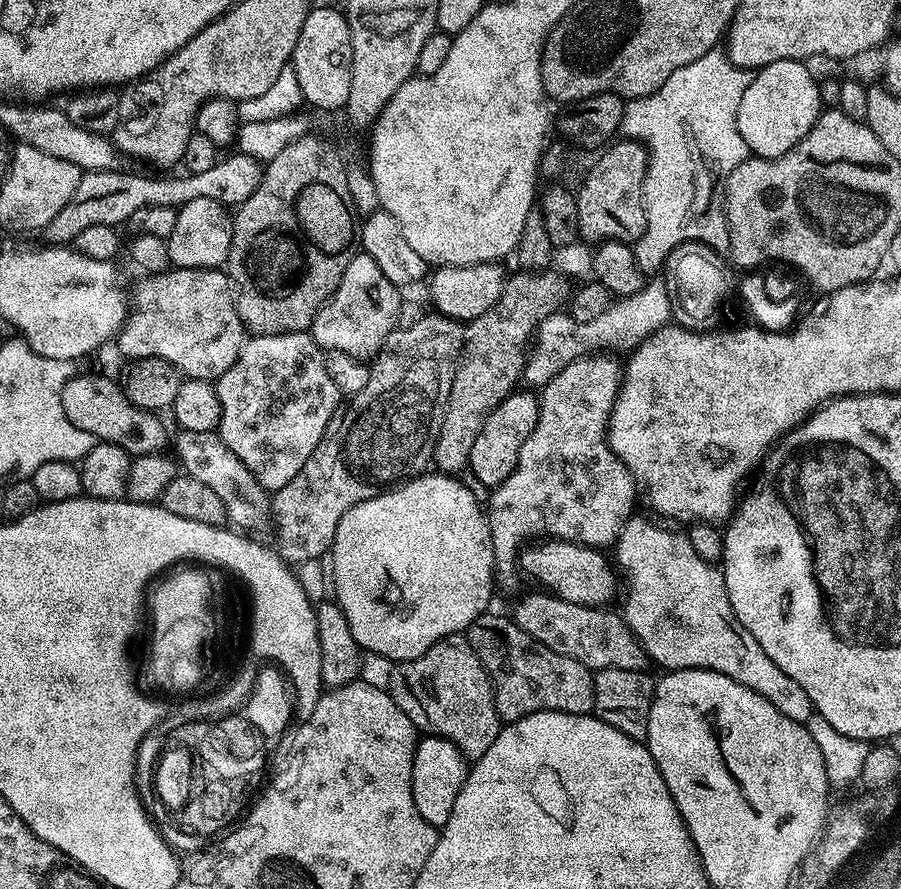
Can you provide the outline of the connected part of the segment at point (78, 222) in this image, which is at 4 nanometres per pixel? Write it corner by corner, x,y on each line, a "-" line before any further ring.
237,151
235,155
225,155
203,174
135,176
132,172
118,172
119,170
85,171
78,182
78,190
74,190
74,195
70,197
70,202
66,202
62,211
42,229
43,243
48,246
68,246
76,241
82,230
90,230
90,226
116,228
123,220
124,223
131,221
134,210
154,206
179,209
194,198
214,199
225,206
242,205
248,201
250,194
254,194
254,190
258,190
264,177
264,164
242,151

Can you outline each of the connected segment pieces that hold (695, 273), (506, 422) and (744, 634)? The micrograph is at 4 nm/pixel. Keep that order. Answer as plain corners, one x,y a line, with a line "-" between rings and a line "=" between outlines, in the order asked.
700,241
678,245
665,260
662,278
677,309
688,316
682,320
683,325
693,331
715,329
722,318
721,313
728,294
735,293
735,279
728,278
723,260
725,259
721,253
=
532,390
520,391
513,391
511,396
506,397
488,415
482,430
478,430
478,438
474,438
474,446
470,449
468,467
472,468
475,477
484,482
489,490
501,484
514,471
518,454
522,450
522,442
526,442
526,438
530,438
530,434
536,429
540,413
540,397
=
633,518
620,531
614,551
615,563
628,575
628,602
622,607
624,623
639,637
640,645
648,651
649,657
661,664
661,669
705,668
726,674
726,678
734,678
734,682
762,694
762,698
766,698
770,706
782,710
786,718
794,718
794,722
807,725
814,709
806,690
802,690
802,686
798,686
798,682
794,682
794,678
790,678
786,670
778,670
778,666
770,662
770,654
766,654
766,650
758,646
754,634
750,634
750,630
746,630
746,626
738,622
724,585
723,571
717,565
702,562
683,531
671,532
648,520

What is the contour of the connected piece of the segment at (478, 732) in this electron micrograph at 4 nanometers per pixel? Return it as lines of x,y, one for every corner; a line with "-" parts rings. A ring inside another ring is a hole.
463,635
438,641
413,660
393,663
386,690
417,730
454,742
469,762
482,758
498,738
502,721
494,706
492,680

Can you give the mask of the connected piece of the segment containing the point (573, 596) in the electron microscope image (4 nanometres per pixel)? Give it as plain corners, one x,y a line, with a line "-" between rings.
553,539
549,542
537,543
532,547
523,553
520,560
521,567
525,567
546,584
547,586
544,586
551,592
551,595
558,596
566,602
585,604
591,608
611,605
611,600
616,596
618,572
613,561
609,557
608,561
601,549
588,548
585,544
574,544
570,540

